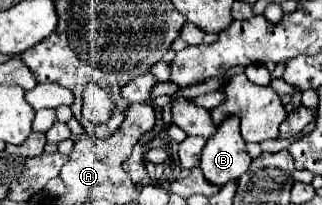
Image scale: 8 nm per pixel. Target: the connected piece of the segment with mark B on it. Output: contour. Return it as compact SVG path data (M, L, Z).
M226 118L216 134L206 142L202 150L200 168L204 178L214 186L224 186L238 180L250 166L250 156L246 154L246 144L240 136L238 118Z

